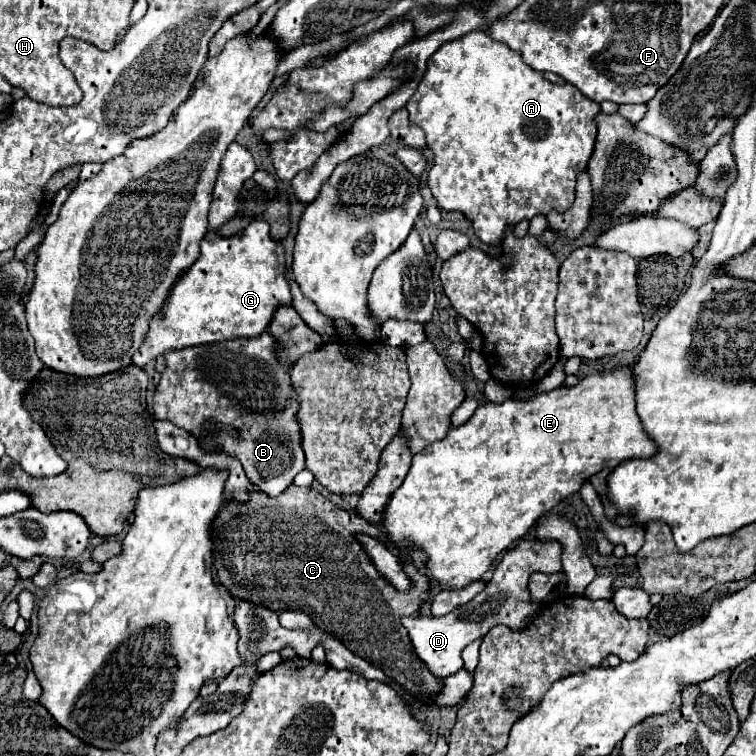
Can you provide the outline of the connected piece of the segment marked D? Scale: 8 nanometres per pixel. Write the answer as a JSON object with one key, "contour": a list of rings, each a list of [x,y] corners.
{"contour":[[[521,541],[515,549],[505,553],[501,563],[493,571],[493,579],[473,601],[469,601],[463,607],[457,607],[455,611],[443,617],[423,617],[423,615],[403,617],[403,627],[407,629],[417,655],[425,661],[429,671],[433,671],[433,675],[441,679],[457,673],[463,667],[461,651],[469,643],[473,643],[475,639],[481,639],[495,625],[505,625],[511,631],[525,629],[533,621],[533,617],[537,617],[543,605],[557,601],[555,595],[543,601],[531,599],[529,577],[535,571],[547,573],[547,575],[561,571],[561,545],[557,541],[549,541],[549,543]]]}

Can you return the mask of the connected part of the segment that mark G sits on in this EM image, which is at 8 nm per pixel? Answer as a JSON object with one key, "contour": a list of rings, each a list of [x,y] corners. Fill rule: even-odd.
{"contour":[[[253,221],[247,229],[233,237],[205,237],[201,243],[199,259],[189,267],[189,271],[173,285],[173,293],[169,293],[169,301],[165,303],[165,315],[155,317],[149,325],[147,341],[133,355],[133,363],[143,368],[157,355],[163,355],[171,349],[183,349],[193,345],[217,343],[237,337],[259,337],[271,323],[273,313],[279,305],[291,305],[293,297],[289,291],[289,281],[285,277],[285,249],[281,243],[273,241],[269,235],[267,221]]]}

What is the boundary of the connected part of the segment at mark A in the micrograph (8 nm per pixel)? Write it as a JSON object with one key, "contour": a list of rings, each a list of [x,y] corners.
{"contour":[[[471,31],[455,41],[449,41],[445,45],[441,45],[437,49],[437,53],[427,61],[427,71],[417,87],[415,97],[409,99],[407,103],[407,111],[409,111],[409,119],[413,125],[421,127],[427,135],[427,147],[433,151],[435,155],[435,165],[429,171],[429,189],[433,193],[433,197],[437,199],[437,205],[443,211],[459,211],[463,213],[475,229],[475,235],[487,243],[487,245],[501,245],[505,239],[505,229],[509,225],[517,225],[519,221],[529,221],[535,215],[547,215],[549,211],[557,211],[563,213],[571,207],[573,199],[575,199],[575,181],[577,175],[581,171],[587,169],[587,163],[591,159],[593,147],[595,147],[595,137],[597,137],[597,125],[595,125],[595,115],[601,111],[599,103],[589,101],[587,97],[583,97],[583,93],[577,93],[577,89],[573,89],[573,85],[569,83],[561,83],[559,79],[549,77],[549,81],[545,79],[545,73],[537,73],[535,69],[529,69],[529,65],[525,65],[521,61],[521,55],[513,49],[509,49],[509,45],[503,45],[501,41],[495,41],[489,37],[489,33],[485,31]]]}

